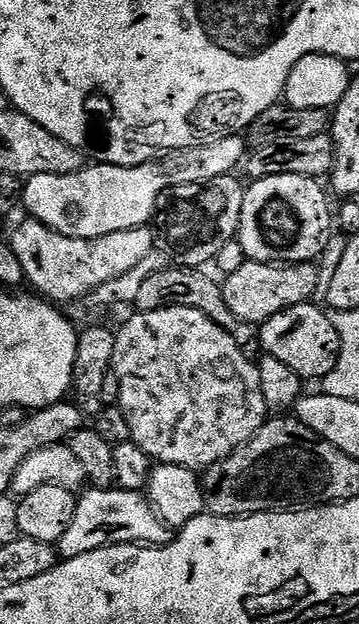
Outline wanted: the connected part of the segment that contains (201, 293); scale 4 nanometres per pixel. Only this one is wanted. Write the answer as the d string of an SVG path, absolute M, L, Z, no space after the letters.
M170 267L160 269L155 275L143 279L143 287L139 287L139 293L135 295L132 304L135 306L136 312L139 313L159 311L166 305L182 305L191 307L195 311L203 311L203 315L207 315L212 321L219 323L219 327L223 327L223 331L227 331L227 335L231 335L231 339L235 339L235 343L248 357L256 358L258 356L258 330L243 319L239 319L239 315L235 315L235 311L231 311L231 307L227 307L227 299L223 299L221 285L218 282L213 282L200 268Z

